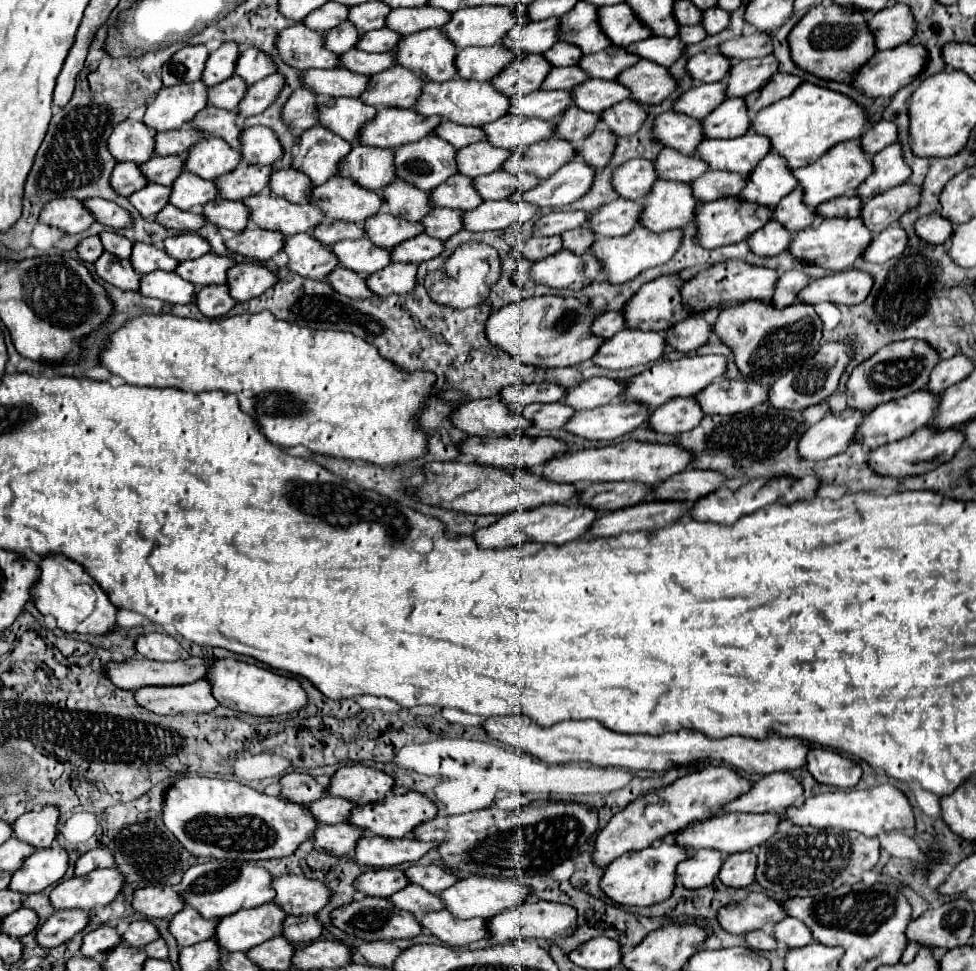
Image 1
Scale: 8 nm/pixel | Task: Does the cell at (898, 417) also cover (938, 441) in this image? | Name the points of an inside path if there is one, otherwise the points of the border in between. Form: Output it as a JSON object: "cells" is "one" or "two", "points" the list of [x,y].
{"cells":"two","points":[[872,451],[880,446],[906,438],[906,436],[910,436],[910,434],[924,428],[924,426],[931,425]]}

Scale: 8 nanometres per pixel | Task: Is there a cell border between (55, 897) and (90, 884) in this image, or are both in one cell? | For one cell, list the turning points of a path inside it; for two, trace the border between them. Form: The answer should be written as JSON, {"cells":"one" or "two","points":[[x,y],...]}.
{"cells":"one","points":[[72,894]]}

